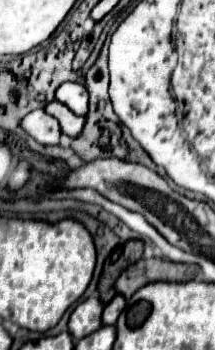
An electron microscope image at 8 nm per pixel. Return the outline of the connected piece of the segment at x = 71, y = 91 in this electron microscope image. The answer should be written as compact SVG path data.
M65 82L57 88L57 100L65 106L69 106L71 112L85 116L89 110L89 94L87 88L79 82Z

